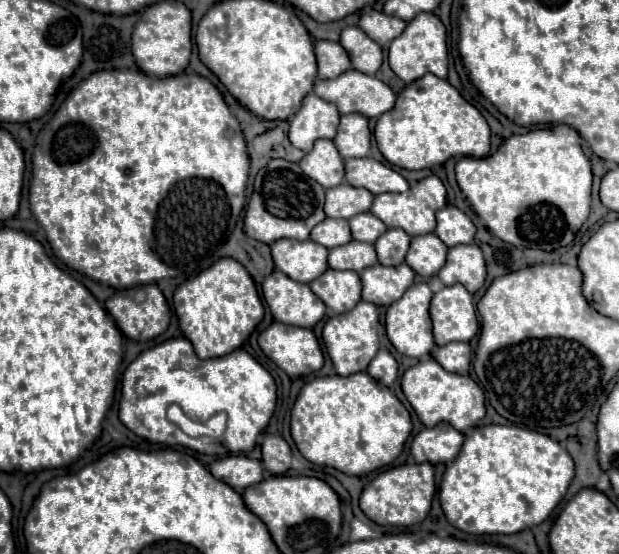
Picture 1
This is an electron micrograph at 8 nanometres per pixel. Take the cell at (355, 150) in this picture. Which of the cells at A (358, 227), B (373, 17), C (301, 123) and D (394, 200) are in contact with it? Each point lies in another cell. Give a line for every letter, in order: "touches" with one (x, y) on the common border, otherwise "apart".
A: apart
B: apart
C: touches (337, 127)
D: apart

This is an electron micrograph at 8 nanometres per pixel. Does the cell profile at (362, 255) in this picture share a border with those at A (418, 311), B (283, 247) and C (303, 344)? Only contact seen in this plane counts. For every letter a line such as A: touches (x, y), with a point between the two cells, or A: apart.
A: apart
B: touches (327, 259)
C: apart

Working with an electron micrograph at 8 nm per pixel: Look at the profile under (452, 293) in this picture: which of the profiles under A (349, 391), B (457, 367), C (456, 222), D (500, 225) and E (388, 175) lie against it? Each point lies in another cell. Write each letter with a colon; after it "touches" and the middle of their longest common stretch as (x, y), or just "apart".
A: apart
B: touches (452, 342)
C: apart
D: apart
E: apart

